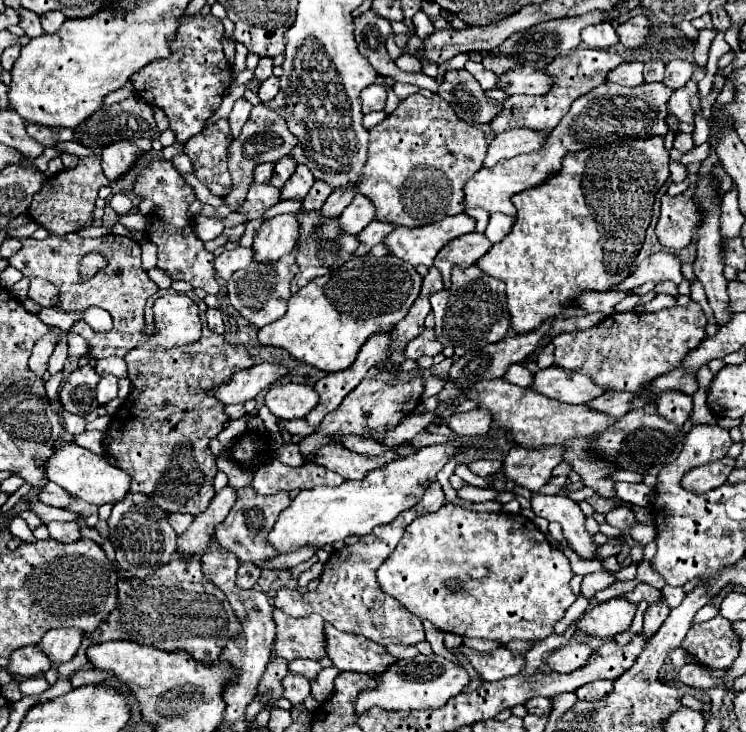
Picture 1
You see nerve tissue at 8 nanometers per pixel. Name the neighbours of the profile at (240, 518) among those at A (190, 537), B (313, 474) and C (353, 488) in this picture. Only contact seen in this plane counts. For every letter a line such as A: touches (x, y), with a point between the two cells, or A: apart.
A: touches (226, 515)
B: touches (266, 494)
C: touches (271, 530)

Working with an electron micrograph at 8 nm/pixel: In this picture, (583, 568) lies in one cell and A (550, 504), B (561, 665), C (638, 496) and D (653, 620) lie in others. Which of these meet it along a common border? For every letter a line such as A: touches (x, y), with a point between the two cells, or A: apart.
A: touches (578, 554)
B: apart
C: apart
D: apart

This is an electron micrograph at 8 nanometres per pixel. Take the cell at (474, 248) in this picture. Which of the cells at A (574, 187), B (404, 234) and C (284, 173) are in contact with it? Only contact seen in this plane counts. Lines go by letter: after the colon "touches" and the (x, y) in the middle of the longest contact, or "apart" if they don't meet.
A: touches (483, 254)
B: touches (450, 241)
C: apart

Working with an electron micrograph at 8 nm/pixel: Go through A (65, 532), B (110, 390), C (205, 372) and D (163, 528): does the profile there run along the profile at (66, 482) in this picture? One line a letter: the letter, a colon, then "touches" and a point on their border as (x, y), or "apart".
A: apart
B: apart
C: touches (127, 473)
D: touches (122, 499)

